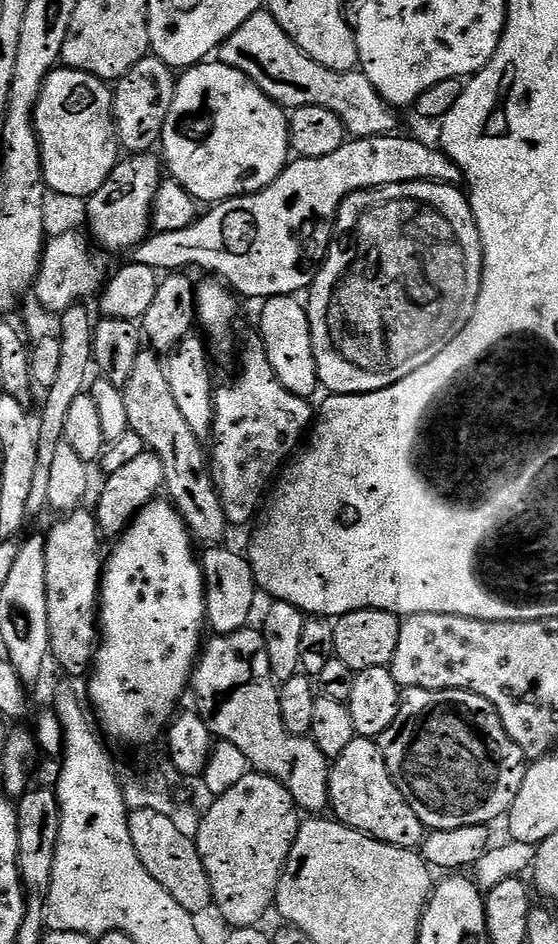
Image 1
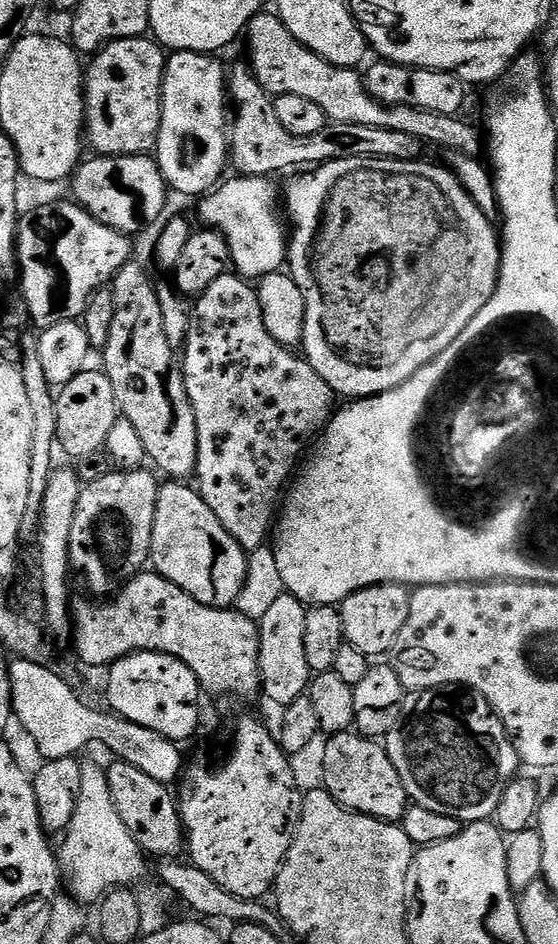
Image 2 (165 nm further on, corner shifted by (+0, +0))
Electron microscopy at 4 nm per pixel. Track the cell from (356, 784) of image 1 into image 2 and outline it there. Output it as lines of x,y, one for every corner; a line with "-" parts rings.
350,730
335,733
327,740
322,756
325,791
353,812
388,823
399,823
410,801
394,764
390,762
387,749
379,741

